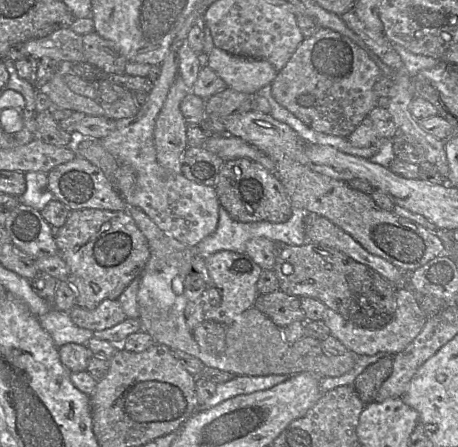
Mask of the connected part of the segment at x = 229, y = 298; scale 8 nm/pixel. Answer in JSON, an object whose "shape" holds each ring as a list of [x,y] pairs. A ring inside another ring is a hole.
{"shape":[[[219,251],[205,258],[208,274],[220,294],[220,303],[204,313],[204,320],[232,324],[246,310],[254,306],[258,297],[256,284],[262,269],[246,254],[231,251]]]}

